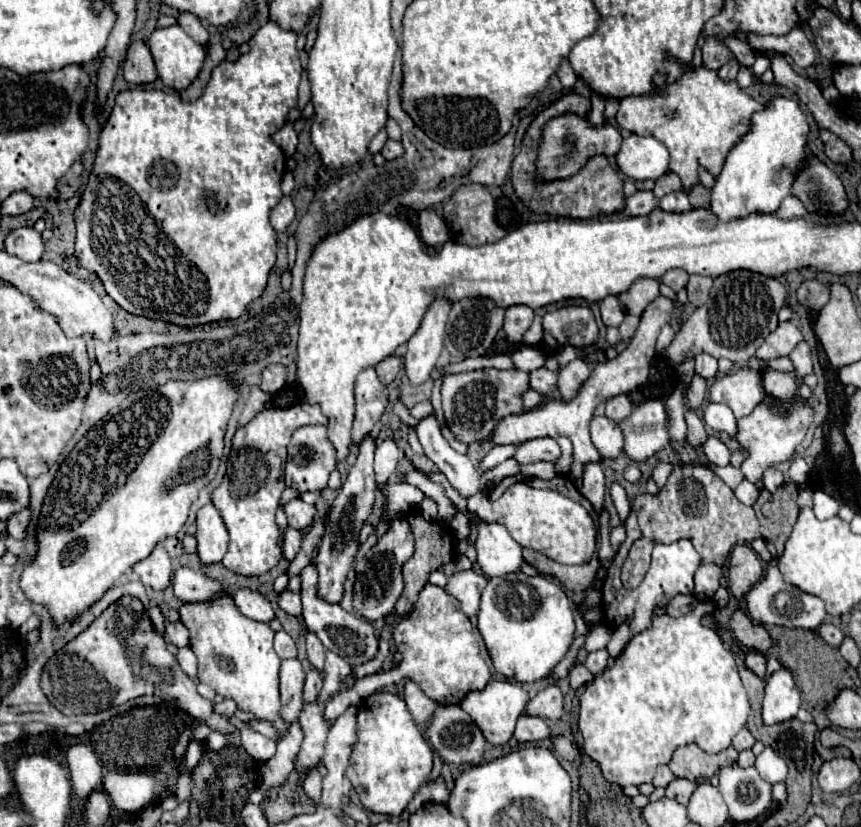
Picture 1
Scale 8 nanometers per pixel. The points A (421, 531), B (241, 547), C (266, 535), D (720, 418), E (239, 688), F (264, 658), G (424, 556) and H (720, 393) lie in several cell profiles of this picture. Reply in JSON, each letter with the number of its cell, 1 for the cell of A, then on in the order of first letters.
{"A":1,"B":2,"C":2,"D":3,"E":4,"F":4,"G":1,"H":5}

